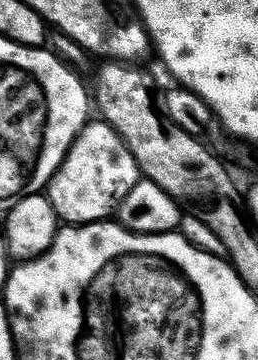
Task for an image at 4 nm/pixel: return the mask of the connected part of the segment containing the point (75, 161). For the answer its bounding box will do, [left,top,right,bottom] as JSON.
[45,121,141,225]

